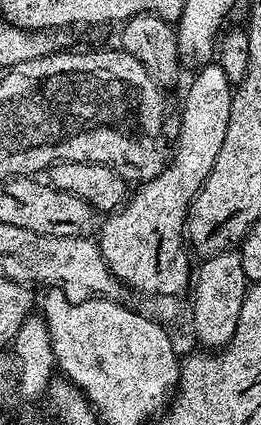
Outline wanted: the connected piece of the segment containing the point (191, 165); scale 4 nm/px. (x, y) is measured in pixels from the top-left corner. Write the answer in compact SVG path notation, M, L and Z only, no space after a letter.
M217 63L202 66L193 74L190 86L186 89L186 98L182 101L182 122L178 125L178 145L173 150L166 169L160 176L151 181L141 182L138 189L129 194L128 200L121 209L109 214L106 221L101 222L97 234L98 249L106 261L112 276L123 286L143 293L149 299L174 299L177 293L187 292L192 281L192 267L186 258L187 246L184 244L186 231L186 212L194 196L202 189L204 179L208 179L208 171L212 171L212 163L216 163L216 154L224 143L224 134L228 131L228 111L232 109L232 82Z

